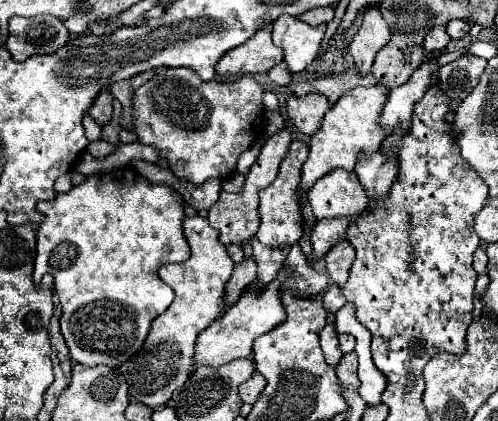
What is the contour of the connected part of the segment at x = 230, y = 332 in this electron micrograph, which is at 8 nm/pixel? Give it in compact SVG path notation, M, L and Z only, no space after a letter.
M280 271L280 275L264 287L264 291L256 291L256 283L250 285L248 293L240 297L236 307L230 307L226 315L216 319L208 329L204 329L196 339L196 351L194 351L194 369L196 367L212 367L218 369L234 359L248 357L252 353L252 343L256 337L272 331L272 327L280 325L286 319L284 305L280 303L280 283L284 281L286 273Z

